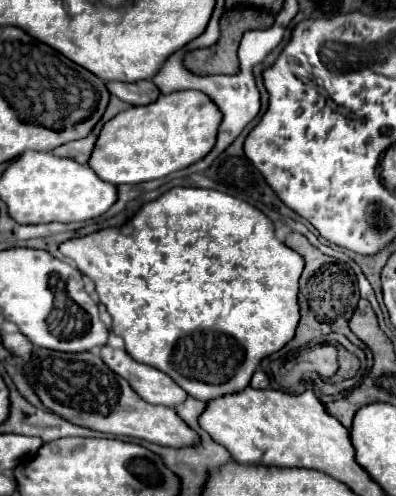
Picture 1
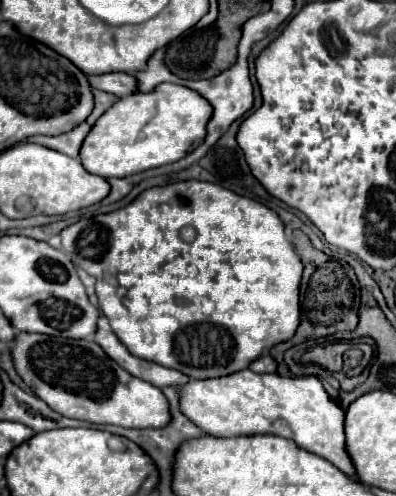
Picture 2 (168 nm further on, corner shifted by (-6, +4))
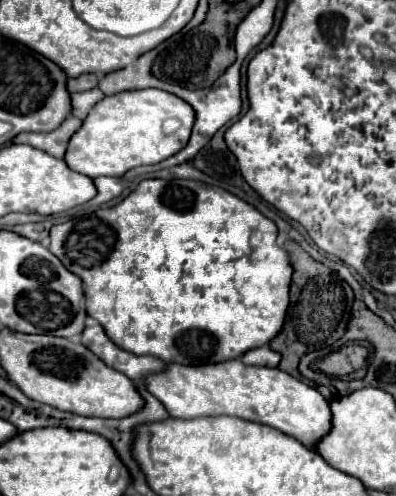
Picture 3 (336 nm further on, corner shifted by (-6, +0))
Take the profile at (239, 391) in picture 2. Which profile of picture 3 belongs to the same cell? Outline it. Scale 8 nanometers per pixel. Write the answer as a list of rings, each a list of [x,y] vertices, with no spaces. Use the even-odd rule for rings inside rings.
[[[226,360],[210,366],[182,366],[166,364],[164,372],[144,378],[148,392],[152,392],[174,418],[196,416],[238,416],[244,420],[268,424],[304,446],[316,448],[316,442],[330,430],[328,400],[312,386],[280,368],[246,366],[242,360]]]

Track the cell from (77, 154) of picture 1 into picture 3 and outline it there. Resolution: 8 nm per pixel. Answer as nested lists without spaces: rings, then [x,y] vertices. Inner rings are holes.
[[[68,116],[54,132],[22,132],[14,136],[14,142],[30,144],[32,148],[38,148],[54,158],[64,158],[68,140],[78,130],[78,124],[82,124],[82,120],[78,120],[76,116]]]

